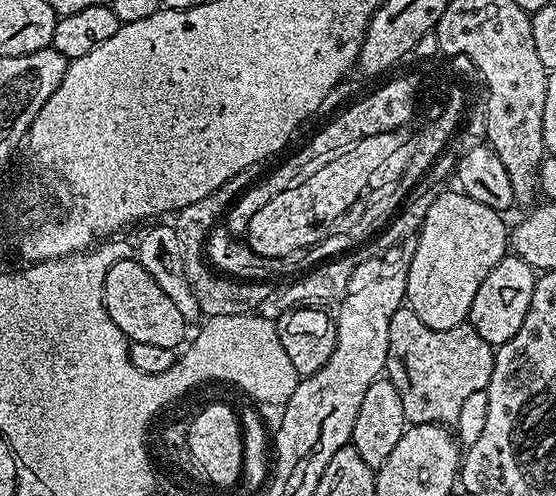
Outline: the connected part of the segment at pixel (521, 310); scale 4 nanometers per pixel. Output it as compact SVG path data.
M507 254L483 278L483 286L475 293L475 302L471 302L468 323L483 338L483 342L500 346L515 338L519 326L523 326L523 318L527 318L527 306L531 306L531 294L537 285L538 273L527 262L518 256Z

